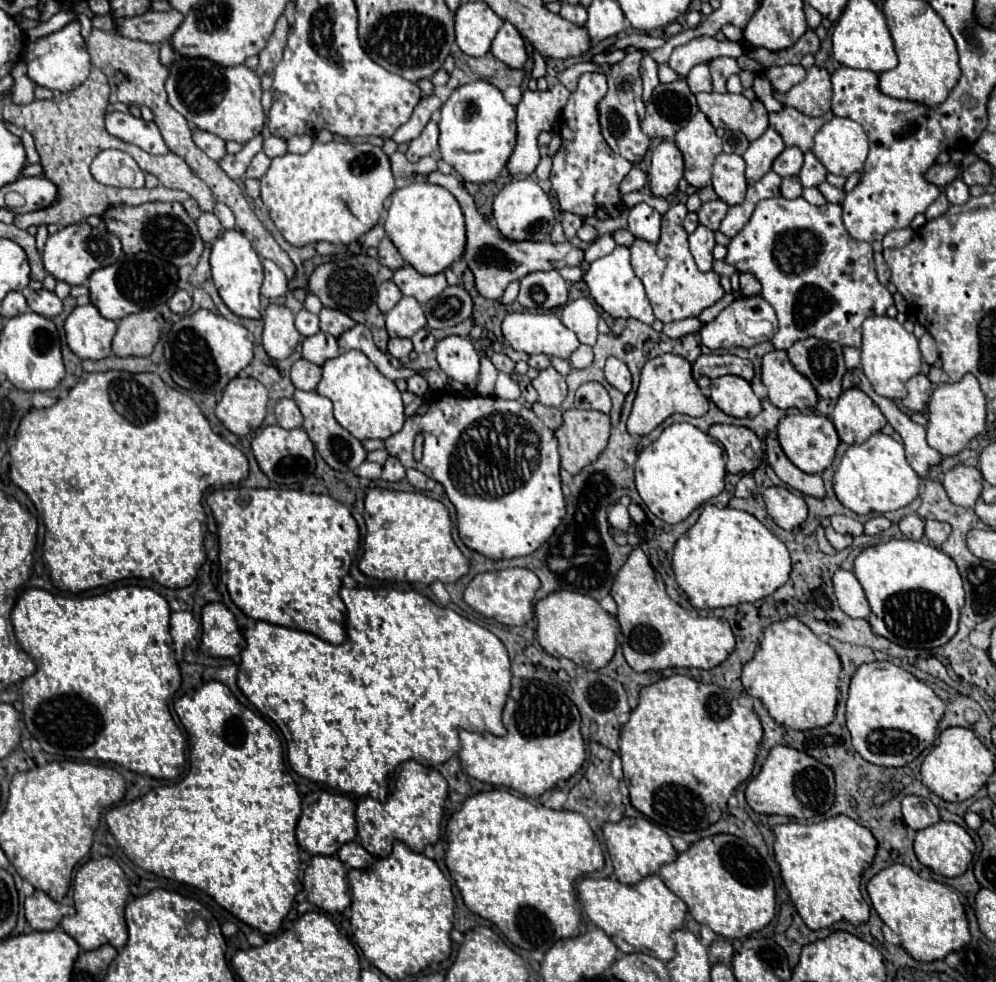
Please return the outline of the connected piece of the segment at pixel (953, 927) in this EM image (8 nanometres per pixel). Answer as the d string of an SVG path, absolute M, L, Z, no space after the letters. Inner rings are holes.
M890 865L886 869L882 869L880 873L876 873L870 881L868 881L868 895L872 899L874 909L878 911L880 919L900 937L902 947L916 959L922 963L930 963L936 959L944 959L950 951L958 951L964 945L970 943L970 931L968 931L968 921L966 921L966 913L964 907L956 895L956 891L952 887L946 887L942 883L936 883L932 879L922 879L918 873L912 871L912 867L908 865Z

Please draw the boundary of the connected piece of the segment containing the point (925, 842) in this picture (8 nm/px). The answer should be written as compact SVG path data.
M940 821L916 833L914 851L918 861L928 865L934 873L958 877L972 861L976 843L964 827L952 821Z

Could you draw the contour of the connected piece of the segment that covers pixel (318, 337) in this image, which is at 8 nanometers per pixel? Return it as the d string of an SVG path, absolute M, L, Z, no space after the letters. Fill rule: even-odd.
M320 331L312 337L306 337L302 343L302 357L316 363L316 365L324 365L324 361L338 357L338 355L340 355L338 341L330 333Z

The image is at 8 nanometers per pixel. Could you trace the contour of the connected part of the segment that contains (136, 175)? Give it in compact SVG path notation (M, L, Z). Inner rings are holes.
M104 149L92 161L92 175L108 187L144 187L144 173L136 161L118 149Z

